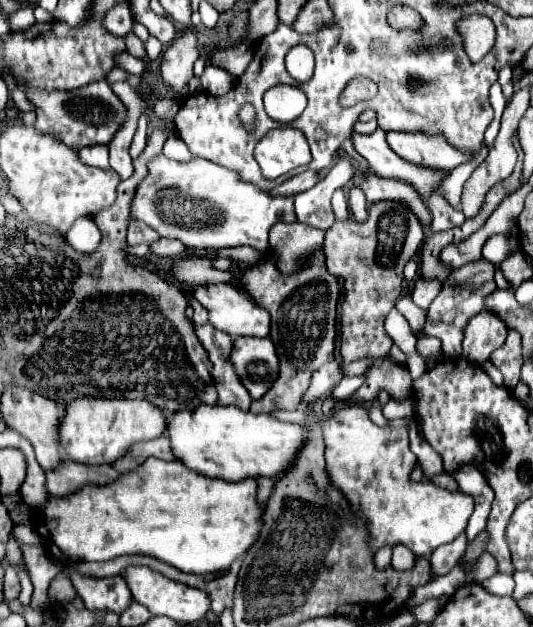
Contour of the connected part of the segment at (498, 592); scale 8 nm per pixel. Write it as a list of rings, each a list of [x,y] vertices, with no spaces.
[[[494,574],[492,578],[484,580],[482,586],[494,596],[510,596],[514,590],[514,578],[510,574]]]

